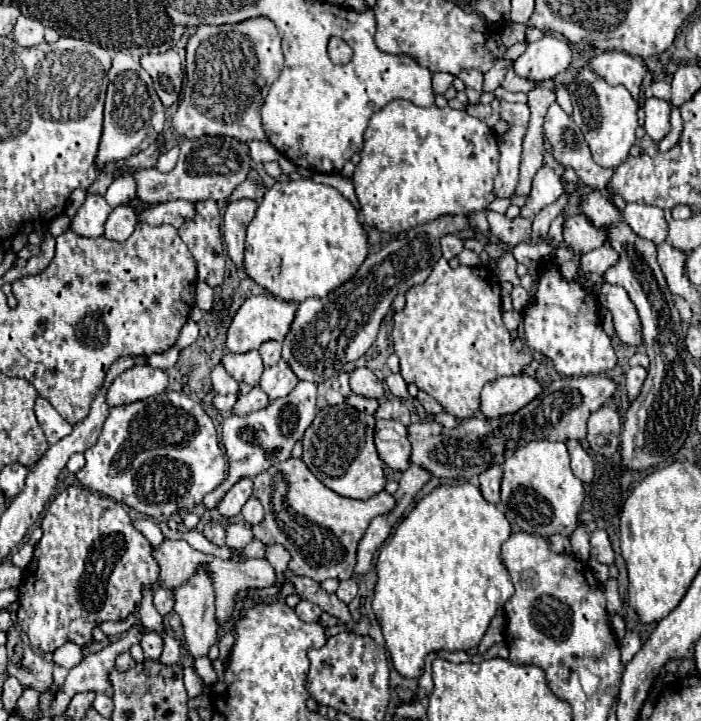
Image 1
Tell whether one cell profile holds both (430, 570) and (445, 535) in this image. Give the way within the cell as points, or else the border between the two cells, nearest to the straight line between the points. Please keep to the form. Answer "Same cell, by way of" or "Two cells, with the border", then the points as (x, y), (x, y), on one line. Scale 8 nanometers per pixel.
Same cell, by way of (433, 548)

